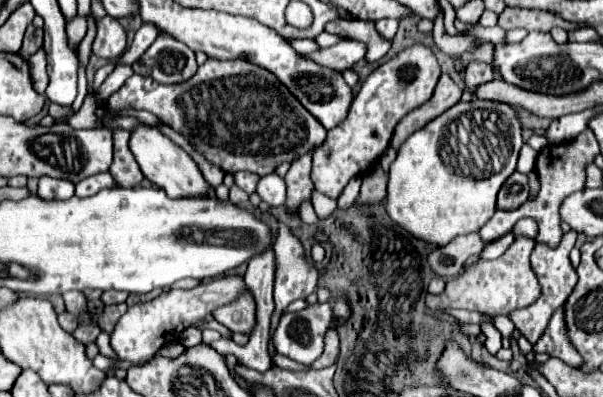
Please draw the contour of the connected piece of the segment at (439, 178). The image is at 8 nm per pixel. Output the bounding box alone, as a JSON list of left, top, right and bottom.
[387,100,523,246]

